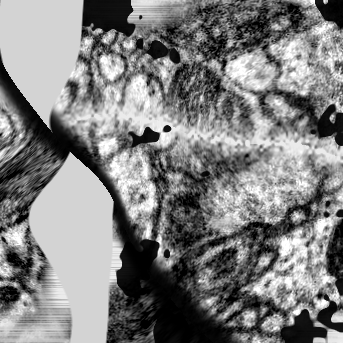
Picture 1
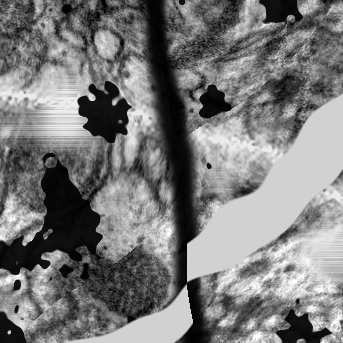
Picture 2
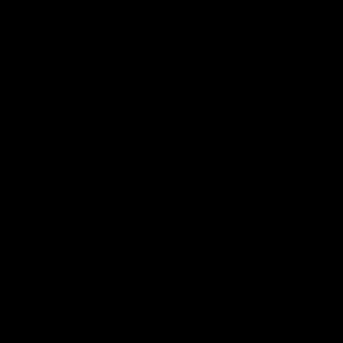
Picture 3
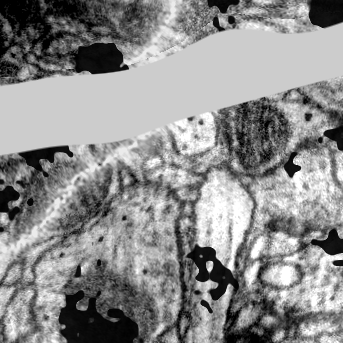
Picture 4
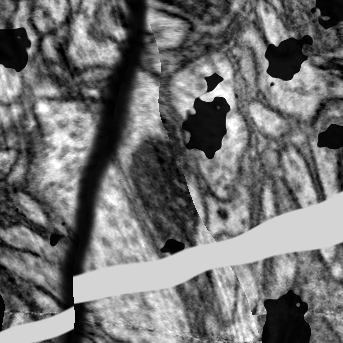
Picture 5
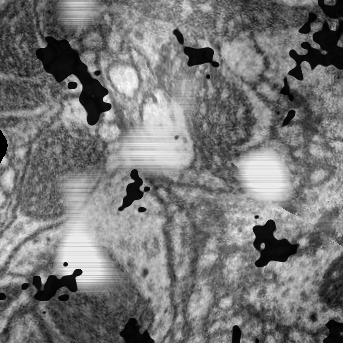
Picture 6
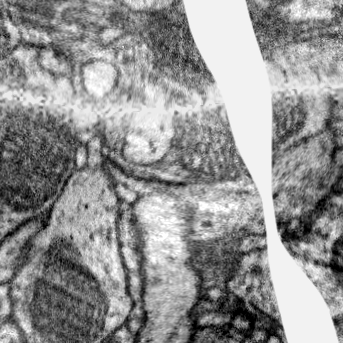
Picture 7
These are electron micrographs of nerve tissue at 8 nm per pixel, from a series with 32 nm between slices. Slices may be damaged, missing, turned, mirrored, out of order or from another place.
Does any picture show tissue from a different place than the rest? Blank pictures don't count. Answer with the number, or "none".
5

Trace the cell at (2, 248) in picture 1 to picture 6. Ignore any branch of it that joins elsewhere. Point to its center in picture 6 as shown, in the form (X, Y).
(37, 252)

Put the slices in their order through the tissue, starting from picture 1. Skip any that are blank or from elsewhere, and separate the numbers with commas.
1, 6, 7, 2, 4

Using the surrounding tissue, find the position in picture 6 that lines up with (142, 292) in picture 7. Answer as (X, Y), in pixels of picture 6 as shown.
(183, 300)

